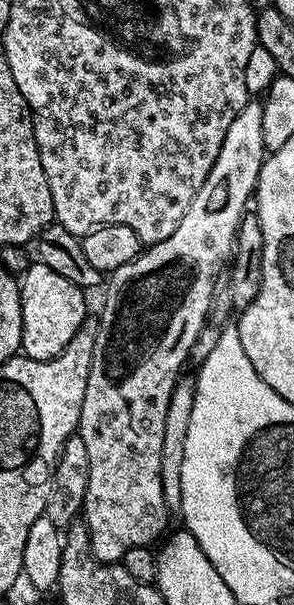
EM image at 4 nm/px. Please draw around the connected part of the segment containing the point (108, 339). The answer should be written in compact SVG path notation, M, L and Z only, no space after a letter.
M251 100L243 108L243 112L239 112L239 116L235 116L235 120L231 120L231 128L227 128L227 136L223 136L223 148L219 148L219 156L215 156L215 164L211 168L207 180L203 180L203 188L199 188L199 192L195 192L195 200L191 200L191 208L187 208L183 220L179 220L179 228L175 228L175 232L171 232L171 236L167 236L167 240L159 240L148 248L142 249L135 260L123 264L122 267L110 273L104 283L105 303L101 306L101 322L96 323L95 352L91 360L91 372L87 376L87 392L83 392L83 408L76 429L76 433L81 435L83 444L87 447L87 456L91 460L89 496L85 499L83 507L83 521L89 530L89 549L93 551L98 562L120 563L124 559L125 553L131 548L152 547L166 533L165 525L169 522L171 511L163 496L161 457L163 456L163 428L167 424L167 404L171 400L171 392L175 388L178 378L182 377L184 370L181 369L184 368L185 361L187 363L190 361L193 346L197 343L198 336L201 335L201 329L210 321L209 309L213 306L213 293L217 290L217 277L220 276L224 266L226 269L227 263L233 257L237 229L241 219L247 213L245 205L248 202L250 205L254 201L259 172L263 168L266 157L267 151L263 144L263 108L260 101Z

